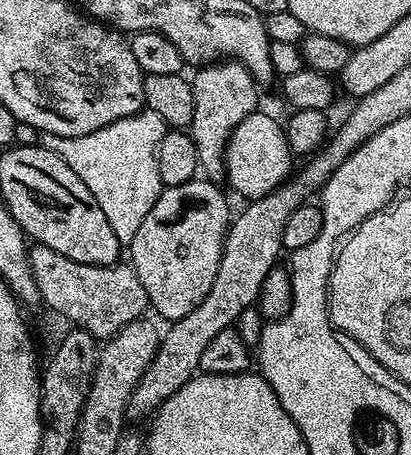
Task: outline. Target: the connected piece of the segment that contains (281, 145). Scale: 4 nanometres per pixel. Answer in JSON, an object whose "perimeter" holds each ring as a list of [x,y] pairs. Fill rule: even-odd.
{"perimeter":[[[263,111],[246,115],[246,119],[242,119],[238,127],[234,127],[227,145],[224,146],[226,181],[232,184],[232,189],[238,196],[248,201],[257,201],[270,195],[289,180],[293,172],[292,160],[294,154],[288,146],[283,124]]]}

